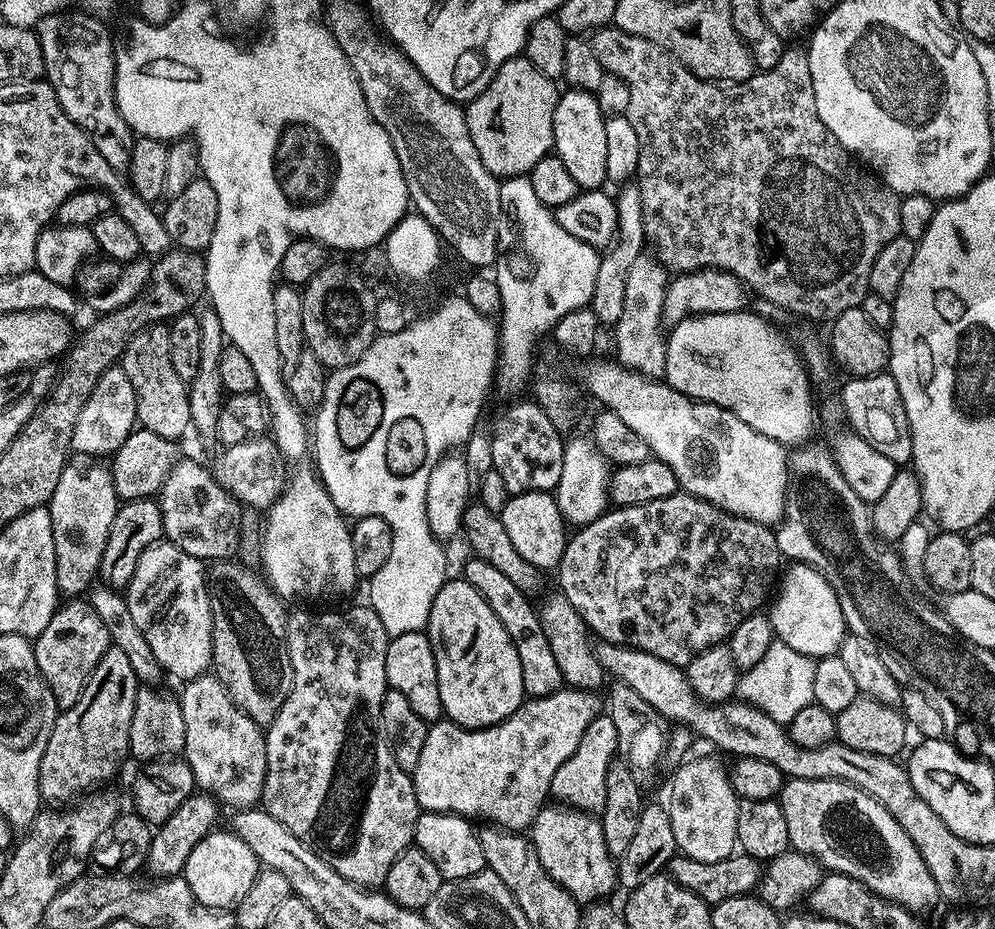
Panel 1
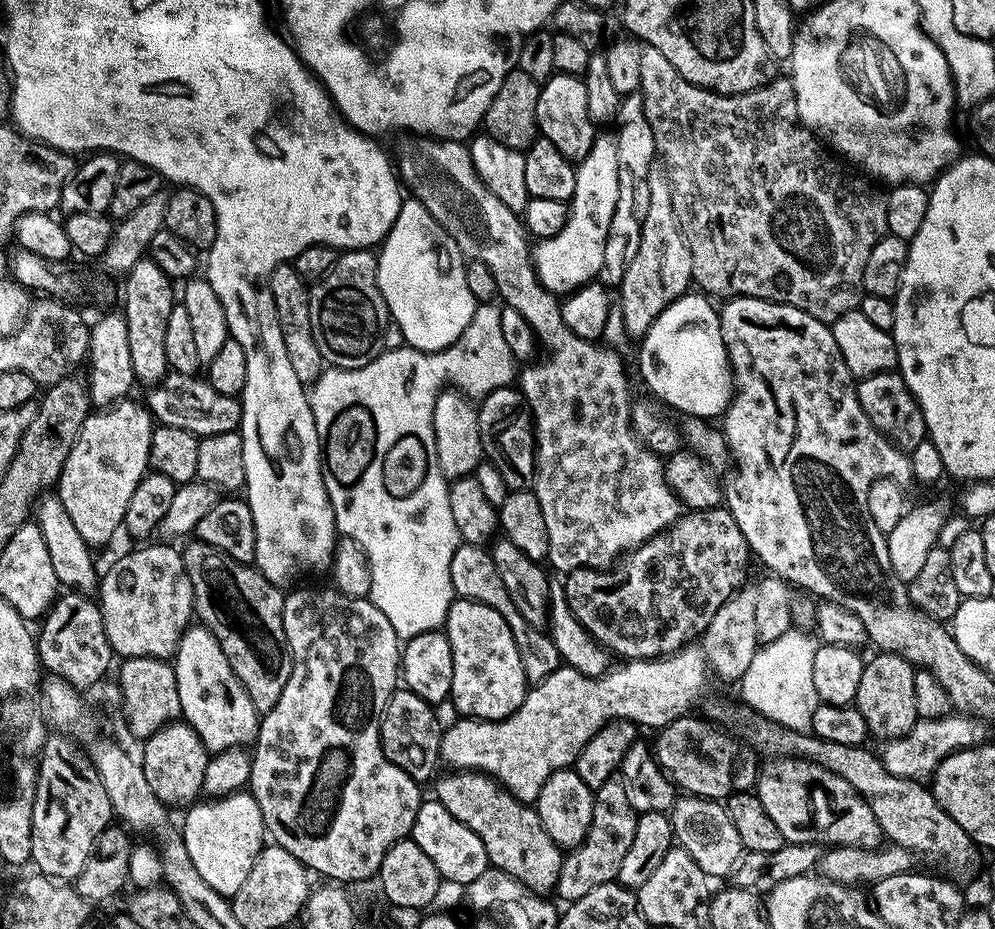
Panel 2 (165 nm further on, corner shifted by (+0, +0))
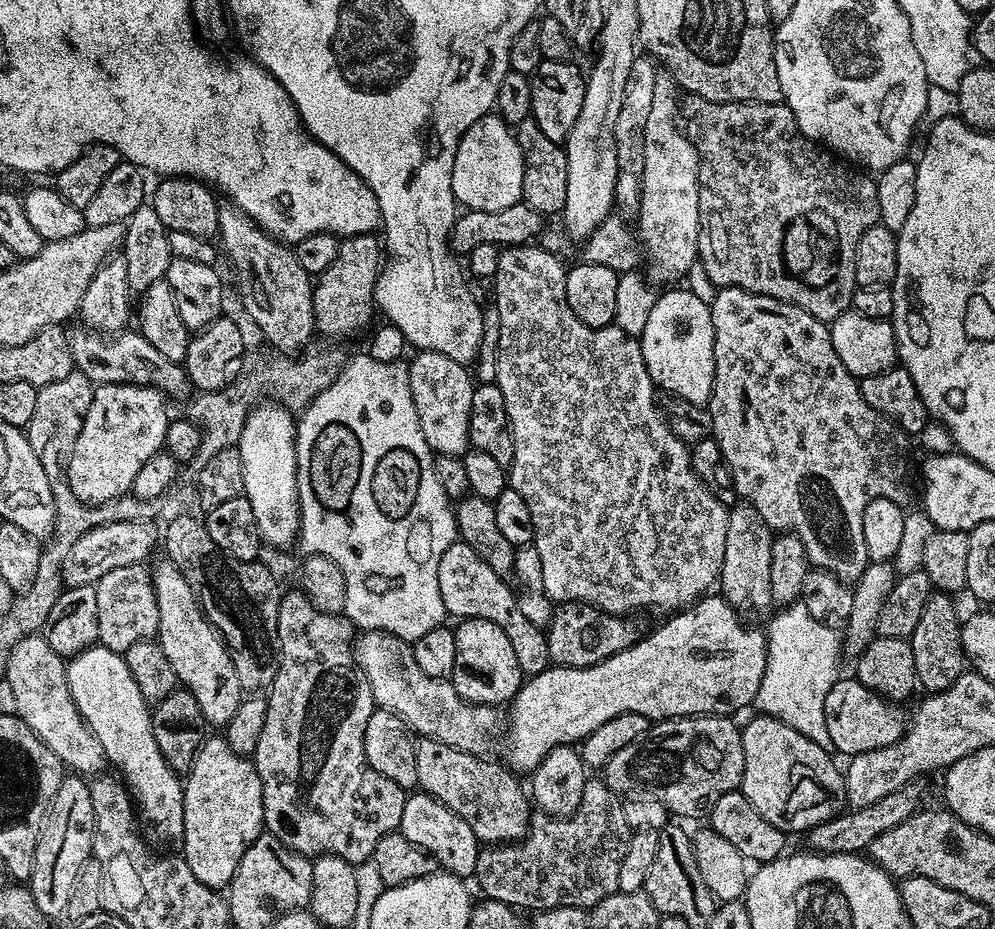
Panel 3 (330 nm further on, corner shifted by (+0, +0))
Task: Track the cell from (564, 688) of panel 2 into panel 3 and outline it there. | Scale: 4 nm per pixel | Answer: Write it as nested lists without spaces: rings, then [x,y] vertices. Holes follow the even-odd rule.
[[[715,594],[705,595],[703,598],[695,601],[691,606],[685,607],[683,610],[677,611],[673,620],[665,622],[661,628],[656,628],[652,632],[652,636],[637,639],[626,650],[622,650],[618,654],[614,654],[610,658],[606,658],[602,662],[598,662],[589,668],[565,668],[563,666],[549,666],[542,674],[527,677],[521,683],[520,690],[516,697],[510,701],[510,709],[512,708],[512,717],[506,720],[506,740],[508,736],[508,760],[506,764],[513,773],[531,774],[533,770],[542,762],[542,758],[546,758],[546,754],[550,754],[550,750],[557,748],[559,744],[569,746],[575,745],[581,740],[585,740],[591,732],[598,730],[598,726],[602,726],[602,722],[610,722],[610,718],[618,718],[618,714],[642,714],[650,722],[659,722],[662,720],[674,720],[677,716],[727,716],[731,717],[732,712],[740,712],[747,704],[751,705],[755,701],[758,694],[758,686],[762,682],[762,674],[766,670],[766,658],[768,657],[768,642],[763,631],[760,632],[756,626],[749,626],[742,619],[740,613],[735,612],[723,595]]]

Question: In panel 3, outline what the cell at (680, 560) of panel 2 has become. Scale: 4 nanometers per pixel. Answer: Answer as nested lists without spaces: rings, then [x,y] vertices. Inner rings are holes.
[[[564,602],[553,611],[552,621],[548,623],[546,635],[548,637],[548,659],[553,665],[565,668],[589,668],[622,650],[626,650],[636,643],[638,633],[631,624],[631,619],[624,616],[614,616],[610,612],[604,612],[595,608],[593,604],[581,604],[579,602]]]

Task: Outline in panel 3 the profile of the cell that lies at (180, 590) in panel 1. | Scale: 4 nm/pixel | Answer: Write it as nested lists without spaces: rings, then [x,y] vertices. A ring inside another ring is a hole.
[[[144,564],[118,566],[94,585],[98,594],[99,643],[112,652],[123,654],[134,642],[151,640],[160,631],[158,598],[154,594],[152,573]]]

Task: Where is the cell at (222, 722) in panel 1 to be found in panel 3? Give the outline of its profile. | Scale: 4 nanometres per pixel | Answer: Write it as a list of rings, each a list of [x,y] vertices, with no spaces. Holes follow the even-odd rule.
[[[164,558],[157,568],[151,569],[154,594],[158,598],[158,642],[174,666],[177,681],[194,694],[194,702],[198,702],[198,710],[202,710],[205,721],[209,725],[223,726],[234,718],[234,710],[238,710],[242,699],[242,689],[238,682],[238,674],[234,670],[234,662],[230,658],[220,633],[212,627],[200,601],[190,590],[186,578],[172,561]]]

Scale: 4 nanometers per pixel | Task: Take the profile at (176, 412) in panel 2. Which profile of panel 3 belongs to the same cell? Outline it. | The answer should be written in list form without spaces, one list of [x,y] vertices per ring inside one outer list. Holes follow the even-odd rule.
[[[91,330],[83,331],[73,331],[69,335],[68,345],[75,371],[86,374],[86,378],[90,378],[93,385],[137,384],[157,388],[168,398],[189,395],[190,385],[183,364],[175,364],[162,358],[162,354],[158,354],[158,350],[154,350],[154,346],[150,346],[150,342],[146,342],[146,338],[139,331],[125,330],[108,335]]]

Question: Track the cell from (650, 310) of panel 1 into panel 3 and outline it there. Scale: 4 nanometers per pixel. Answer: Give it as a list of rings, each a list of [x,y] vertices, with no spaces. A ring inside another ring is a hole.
[[[657,71],[652,108],[646,117],[646,166],[642,166],[642,198],[638,217],[638,240],[646,264],[648,260],[646,276],[656,286],[683,281],[680,279],[691,270],[692,264],[694,268],[700,254],[700,159],[692,139],[678,123],[682,116],[682,100],[679,95],[676,97],[676,92],[678,85],[675,79],[667,71]]]

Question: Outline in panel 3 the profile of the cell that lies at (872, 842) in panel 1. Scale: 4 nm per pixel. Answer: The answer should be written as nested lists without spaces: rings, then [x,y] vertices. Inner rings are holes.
[[[756,714],[748,725],[743,725],[740,737],[744,773],[739,791],[766,822],[778,826],[785,834],[804,834],[845,807],[844,772],[841,765],[839,768],[832,761],[833,753],[829,749],[810,742],[810,738],[786,726],[786,722],[763,714]]]

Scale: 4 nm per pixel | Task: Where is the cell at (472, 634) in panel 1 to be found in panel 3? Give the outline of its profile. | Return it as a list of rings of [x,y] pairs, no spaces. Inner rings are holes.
[[[482,618],[460,620],[457,625],[454,628],[456,657],[450,677],[452,685],[461,698],[469,700],[471,704],[507,705],[516,697],[522,683],[518,657],[514,654],[514,646],[510,646],[510,638],[506,638],[506,634],[502,634],[502,629],[494,626],[494,622],[486,622]]]

